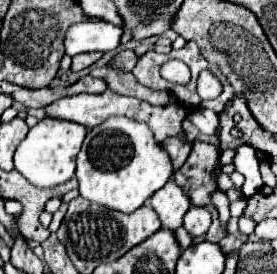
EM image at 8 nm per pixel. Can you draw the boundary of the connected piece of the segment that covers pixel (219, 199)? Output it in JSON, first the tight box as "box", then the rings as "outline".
{"box":[212,190,230,226],"outline":[[[218,190],[218,192],[214,192],[214,196],[212,196],[212,204],[218,208],[220,220],[222,220],[222,224],[226,226],[226,222],[228,222],[228,218],[230,218],[230,212],[228,212],[228,196]]]}

